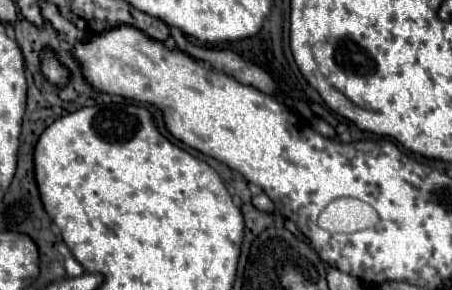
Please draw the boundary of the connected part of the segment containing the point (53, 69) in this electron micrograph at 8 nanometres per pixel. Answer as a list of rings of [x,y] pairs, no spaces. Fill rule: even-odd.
[[[45,52],[43,58],[41,58],[41,62],[43,62],[43,74],[49,78],[49,82],[53,82],[57,86],[63,86],[65,78],[67,78],[67,70],[59,68],[59,64],[53,58],[53,54]]]

